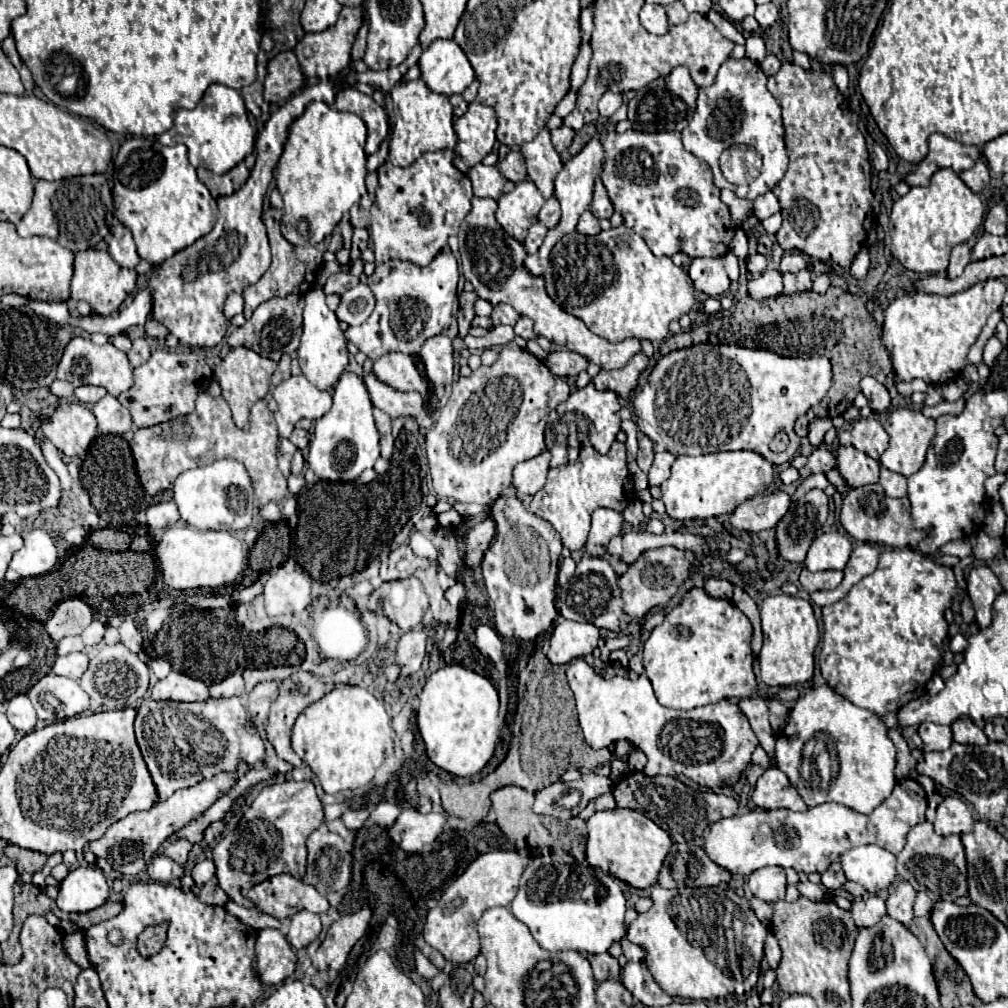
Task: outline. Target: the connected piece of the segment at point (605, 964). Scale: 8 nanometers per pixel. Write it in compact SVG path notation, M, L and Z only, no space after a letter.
M609 952L603 954L595 954L595 956L587 956L595 974L597 982L603 980L619 980L621 974L621 966L617 962L617 958L613 958Z

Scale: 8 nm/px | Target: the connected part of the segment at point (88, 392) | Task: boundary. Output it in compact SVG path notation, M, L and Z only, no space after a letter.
M79 386L79 388L75 388L75 396L77 396L77 400L81 400L81 402L85 402L85 404L95 404L97 400L101 400L103 396L107 394L107 390L105 388L99 388L99 386Z

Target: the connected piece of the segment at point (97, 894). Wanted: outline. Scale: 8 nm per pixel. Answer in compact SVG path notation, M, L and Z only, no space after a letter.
M79 866L67 874L59 886L57 906L61 912L89 912L109 898L109 884L95 866Z

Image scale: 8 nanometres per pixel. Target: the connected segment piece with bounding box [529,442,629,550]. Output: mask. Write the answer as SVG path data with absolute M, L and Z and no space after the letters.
M615 442L607 454L599 454L593 446L587 446L577 462L557 466L549 470L547 484L531 498L531 512L545 518L559 532L563 546L569 550L581 550L589 534L591 512L597 508L611 508L623 512L627 506L624 484L629 476L627 450L623 442Z

